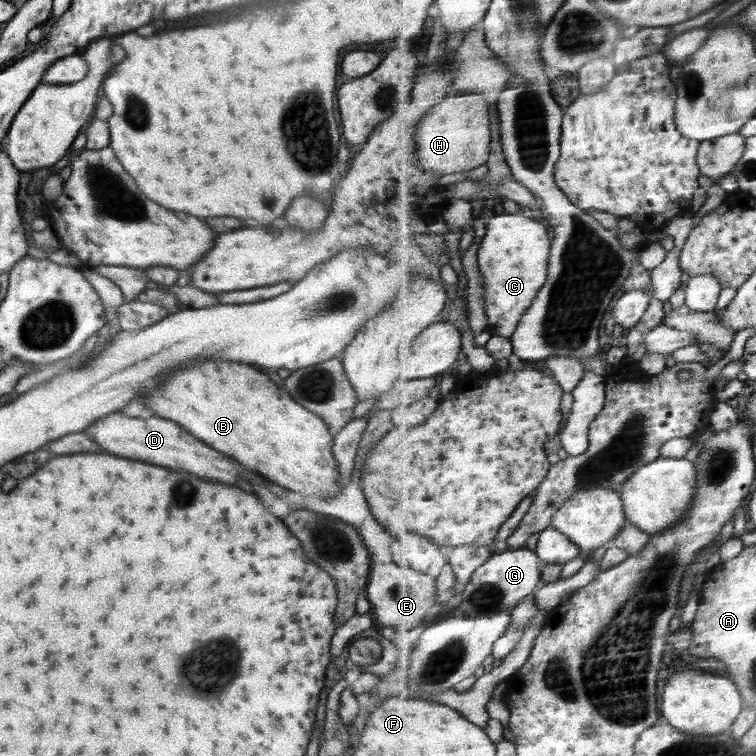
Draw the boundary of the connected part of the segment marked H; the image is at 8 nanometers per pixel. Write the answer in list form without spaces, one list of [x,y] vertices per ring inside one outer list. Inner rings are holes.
[[[482,92],[464,95],[451,93],[444,102],[430,110],[417,132],[417,153],[421,165],[444,175],[468,172],[484,166],[492,156],[490,104],[494,99]]]

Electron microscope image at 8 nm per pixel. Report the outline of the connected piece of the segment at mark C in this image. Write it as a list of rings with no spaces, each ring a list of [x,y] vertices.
[[[531,212],[504,214],[490,222],[488,236],[480,250],[480,268],[486,286],[485,307],[493,336],[514,337],[528,309],[537,301],[551,269],[553,242],[548,228],[532,220]]]

